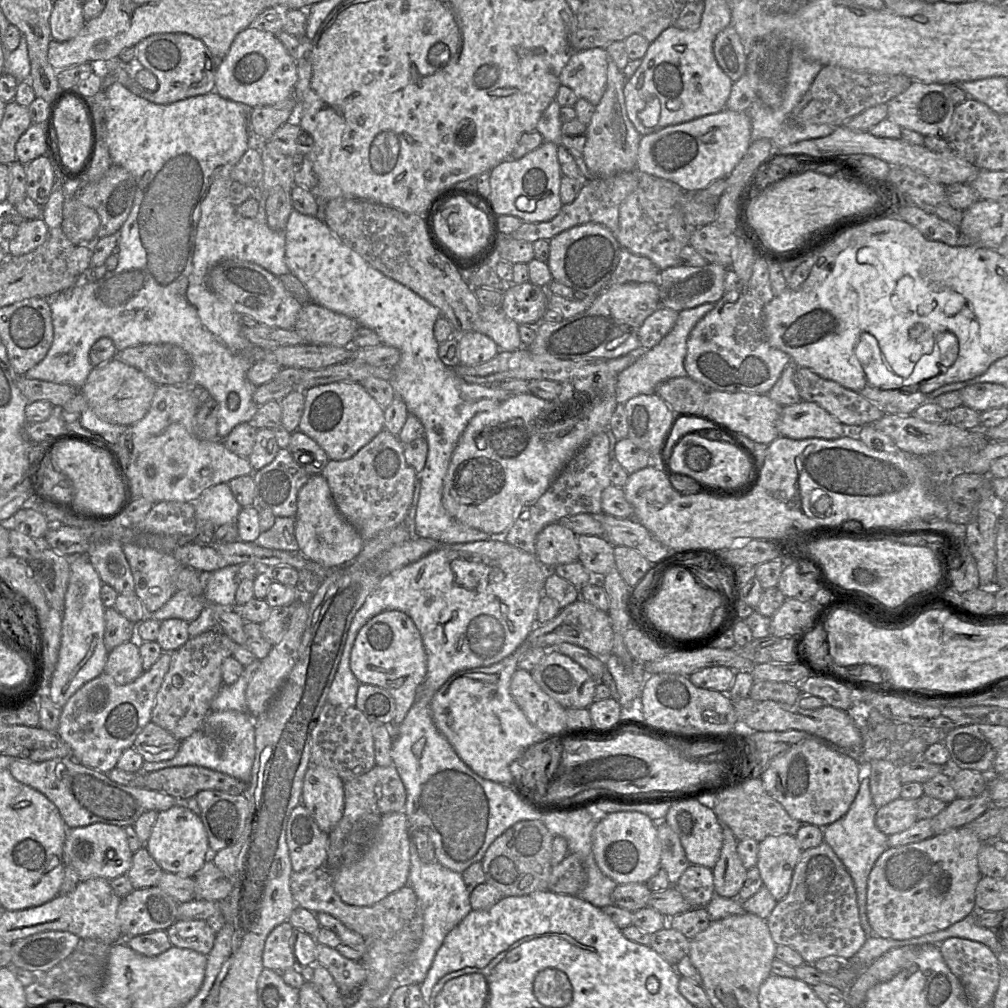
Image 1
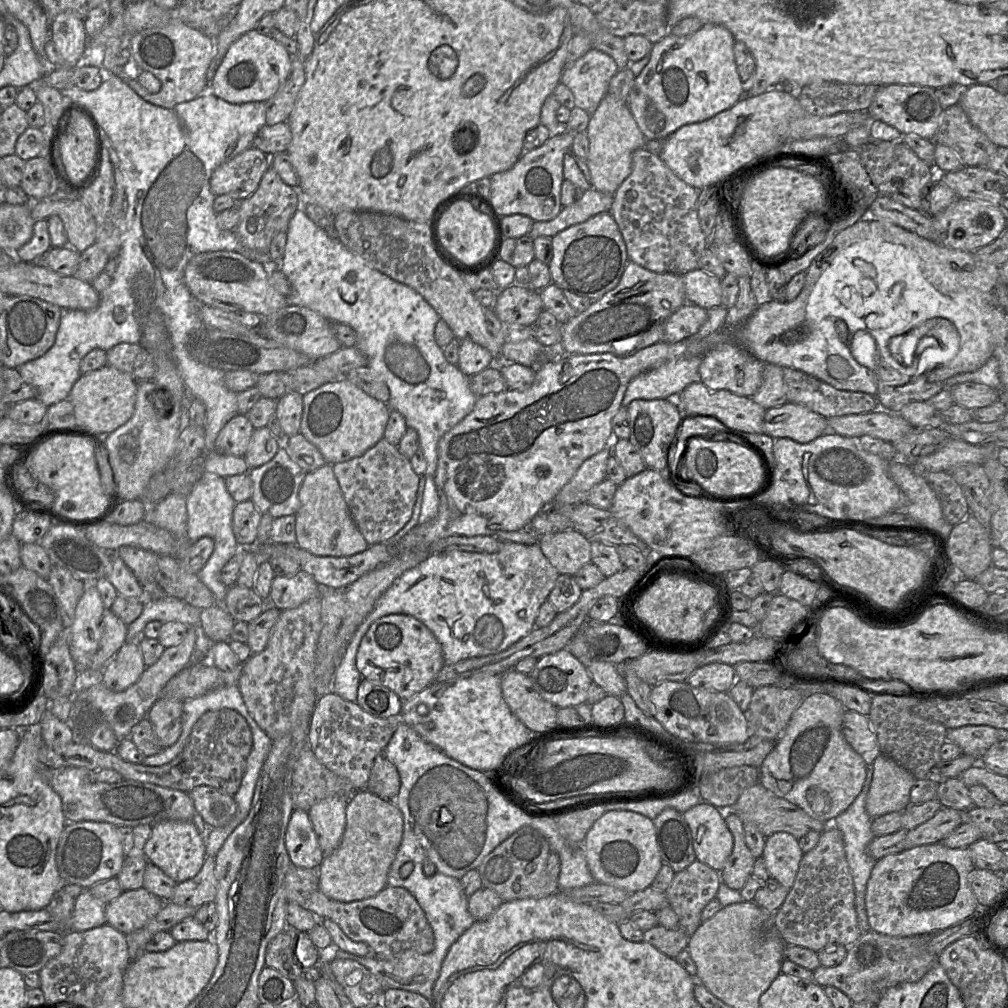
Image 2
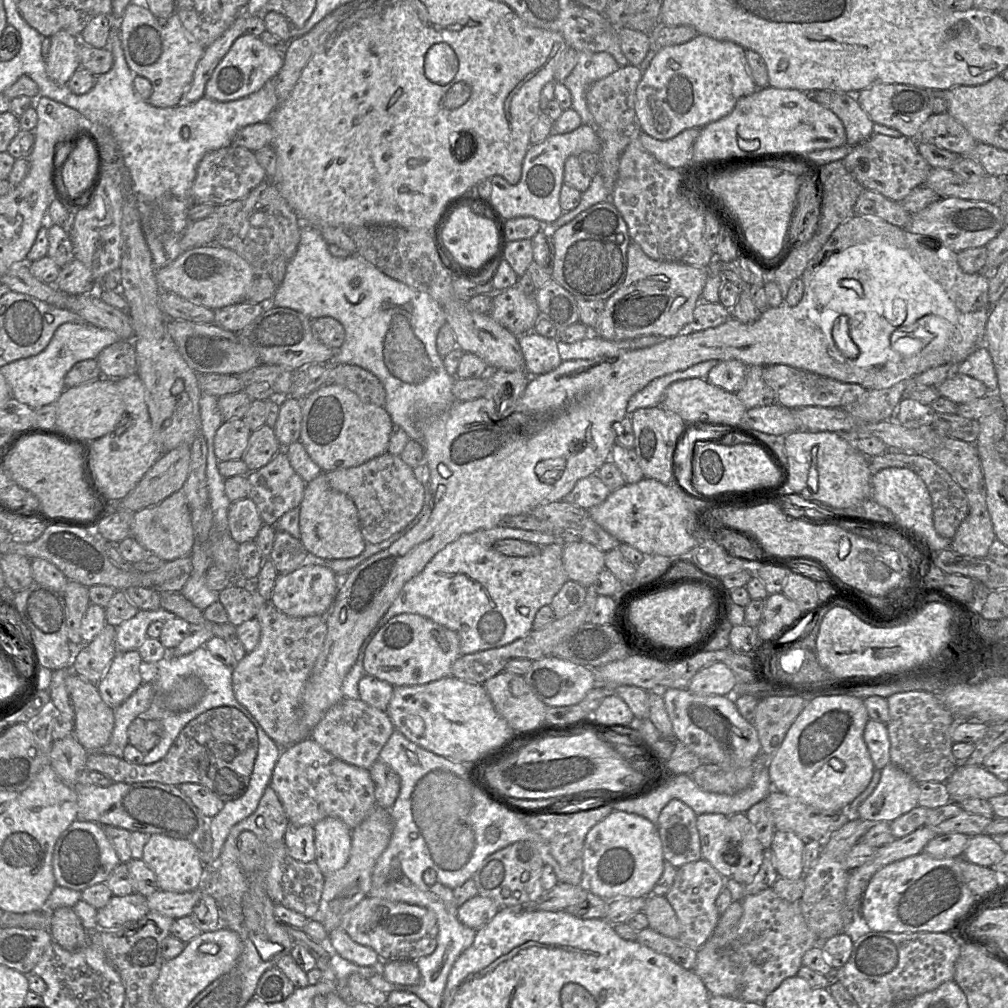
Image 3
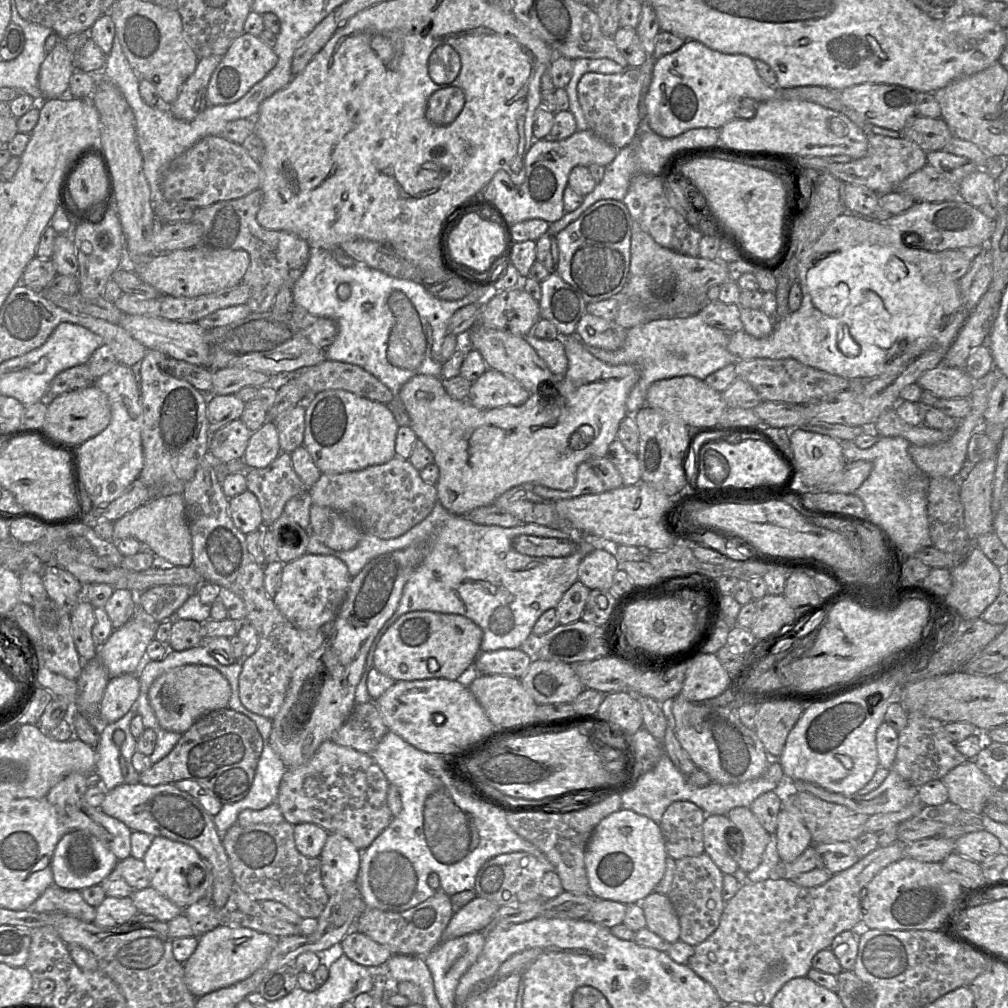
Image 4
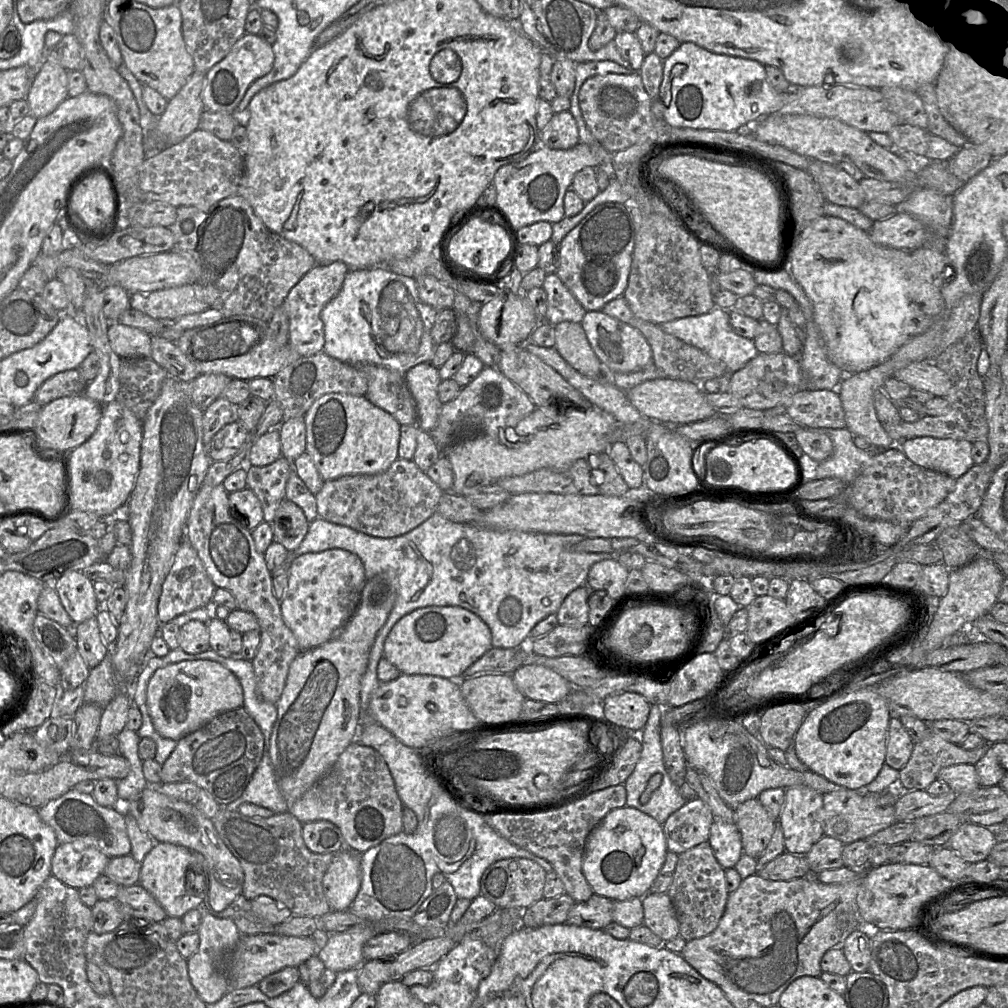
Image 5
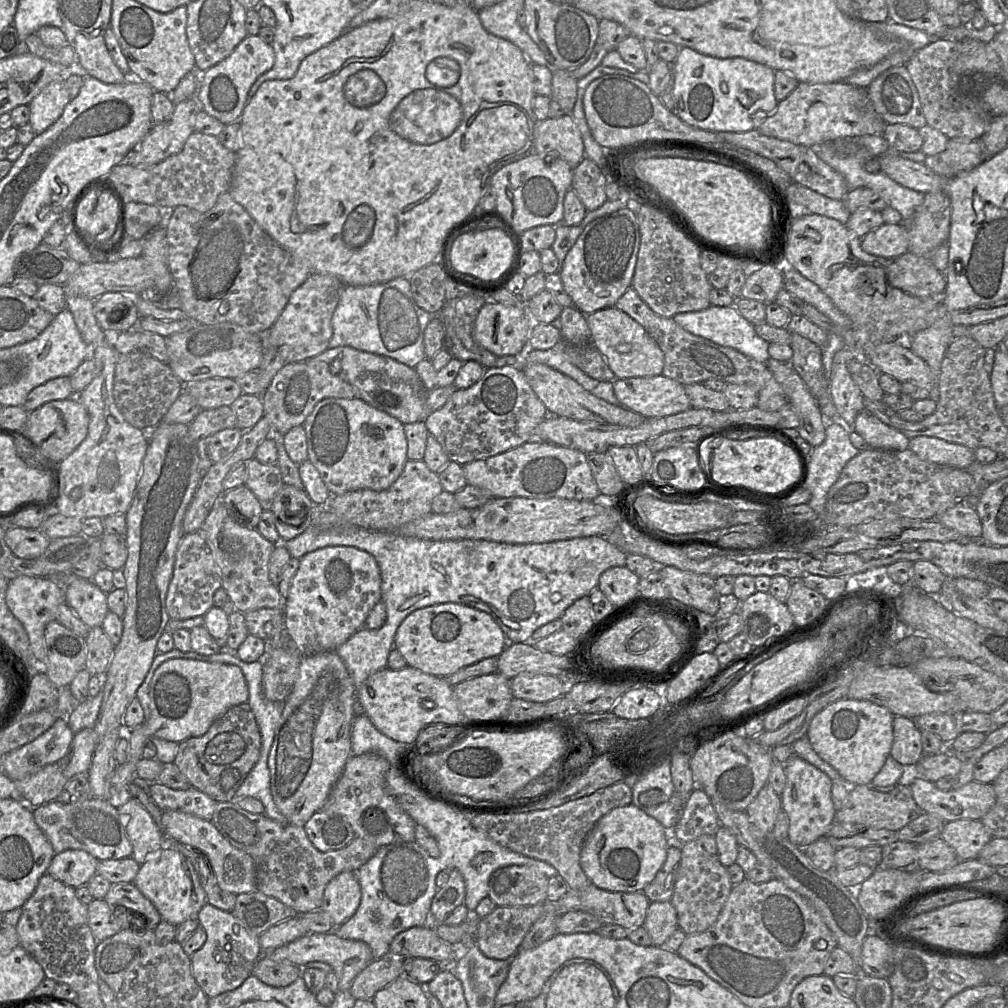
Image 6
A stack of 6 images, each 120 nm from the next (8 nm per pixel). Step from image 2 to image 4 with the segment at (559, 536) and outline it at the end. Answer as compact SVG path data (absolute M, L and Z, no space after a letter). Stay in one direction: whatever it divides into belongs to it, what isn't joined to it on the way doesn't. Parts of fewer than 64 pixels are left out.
M594 549L578 567L578 580L590 590L609 591L614 574L620 569L620 560L613 549Z

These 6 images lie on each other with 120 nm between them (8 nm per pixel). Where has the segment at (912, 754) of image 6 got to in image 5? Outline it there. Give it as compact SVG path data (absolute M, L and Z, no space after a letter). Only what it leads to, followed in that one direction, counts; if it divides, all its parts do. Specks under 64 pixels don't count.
M891 717L888 725L885 764L900 770L909 761L914 742L899 717Z

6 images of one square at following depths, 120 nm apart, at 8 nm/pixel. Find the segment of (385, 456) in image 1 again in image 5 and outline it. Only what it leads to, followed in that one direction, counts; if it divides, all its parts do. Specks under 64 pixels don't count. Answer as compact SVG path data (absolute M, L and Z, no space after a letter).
M398 458L379 474L325 481L315 498L318 518L373 537L393 538L409 533L430 518L443 493L412 460Z

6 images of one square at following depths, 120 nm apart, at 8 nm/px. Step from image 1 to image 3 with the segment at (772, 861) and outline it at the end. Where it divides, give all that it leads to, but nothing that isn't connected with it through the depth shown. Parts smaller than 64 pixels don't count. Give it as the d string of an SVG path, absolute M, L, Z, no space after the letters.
M776 830L770 849L779 877L797 880L803 878L805 843L793 832Z

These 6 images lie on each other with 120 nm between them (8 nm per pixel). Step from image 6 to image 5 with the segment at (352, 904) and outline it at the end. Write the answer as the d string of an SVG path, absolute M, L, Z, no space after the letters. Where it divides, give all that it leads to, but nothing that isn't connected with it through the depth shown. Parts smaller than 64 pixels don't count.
M345 848L336 853L323 876L323 891L331 911L348 910L361 885L360 857Z

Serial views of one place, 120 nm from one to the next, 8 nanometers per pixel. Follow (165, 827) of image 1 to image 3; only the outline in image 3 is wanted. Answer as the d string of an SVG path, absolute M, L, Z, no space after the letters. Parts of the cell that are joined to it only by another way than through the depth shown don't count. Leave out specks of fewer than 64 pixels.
M152 834L144 846L142 859L155 873L159 890L162 891L174 893L193 891L202 886L207 875L198 848L188 840Z

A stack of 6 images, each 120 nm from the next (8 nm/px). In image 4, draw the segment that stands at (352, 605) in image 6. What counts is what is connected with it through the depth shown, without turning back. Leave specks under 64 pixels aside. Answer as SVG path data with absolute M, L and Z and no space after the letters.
M306 553L284 564L281 585L273 601L296 628L304 631L320 630L326 623L333 623L347 596L351 580L348 568L341 559Z

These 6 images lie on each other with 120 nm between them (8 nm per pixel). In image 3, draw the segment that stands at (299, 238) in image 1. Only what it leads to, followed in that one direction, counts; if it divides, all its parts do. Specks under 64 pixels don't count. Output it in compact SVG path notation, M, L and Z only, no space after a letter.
M301 225L296 254L287 261L285 277L266 306L291 308L310 319L328 316L339 321L345 330L345 340L335 351L334 363L357 365L374 374L386 391L384 408L393 425L403 428L409 439L422 446L422 422L441 415L456 402L452 387L457 377L448 374L436 346L437 334L446 324L443 309L427 293L385 275L359 255L350 254L345 258L333 256L316 226Z

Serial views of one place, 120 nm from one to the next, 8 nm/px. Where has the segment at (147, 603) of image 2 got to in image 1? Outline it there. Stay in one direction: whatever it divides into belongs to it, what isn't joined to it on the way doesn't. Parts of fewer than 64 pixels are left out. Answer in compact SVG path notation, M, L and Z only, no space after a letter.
M177 591L159 610L147 613L145 619L151 617L162 622L176 618L190 623L198 618L205 606L204 599L194 597L187 592Z

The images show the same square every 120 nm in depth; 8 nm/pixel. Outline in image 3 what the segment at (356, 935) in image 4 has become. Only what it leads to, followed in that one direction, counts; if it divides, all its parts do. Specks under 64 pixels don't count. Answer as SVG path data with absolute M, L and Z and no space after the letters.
M340 927L329 932L329 939L338 954L359 966L373 966L382 961L370 947L358 944Z

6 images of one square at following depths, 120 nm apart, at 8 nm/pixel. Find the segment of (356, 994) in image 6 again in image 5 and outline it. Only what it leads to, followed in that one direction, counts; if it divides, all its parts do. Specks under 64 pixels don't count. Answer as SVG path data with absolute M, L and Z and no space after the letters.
M450 937L415 942L407 950L375 960L364 961L357 978L362 993L376 997L380 987L421 968L433 968L457 943Z

